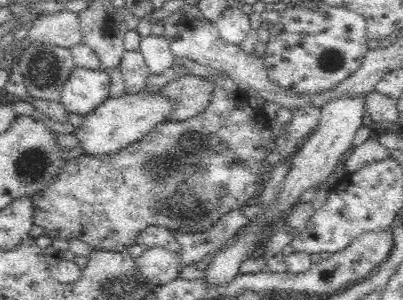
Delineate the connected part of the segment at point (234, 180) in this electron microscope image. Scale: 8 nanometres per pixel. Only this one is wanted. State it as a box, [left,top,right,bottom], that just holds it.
[32,75,272,252]

